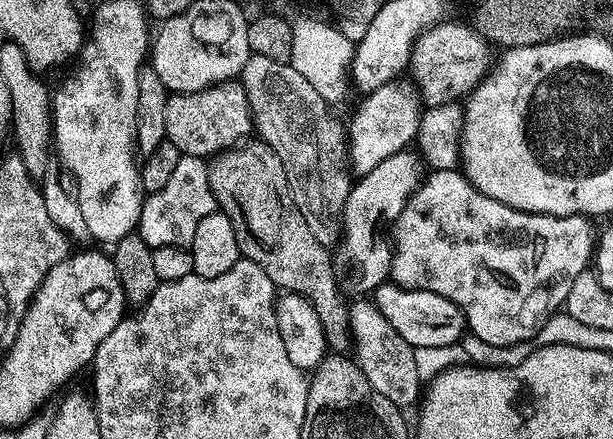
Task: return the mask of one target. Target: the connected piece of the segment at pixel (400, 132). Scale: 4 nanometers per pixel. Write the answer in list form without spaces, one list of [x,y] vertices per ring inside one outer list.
[[[409,80],[388,82],[368,91],[364,97],[353,119],[347,122],[349,158],[358,175],[371,172],[379,160],[387,160],[387,156],[395,156],[395,152],[406,149],[416,139],[423,113],[420,93]]]

